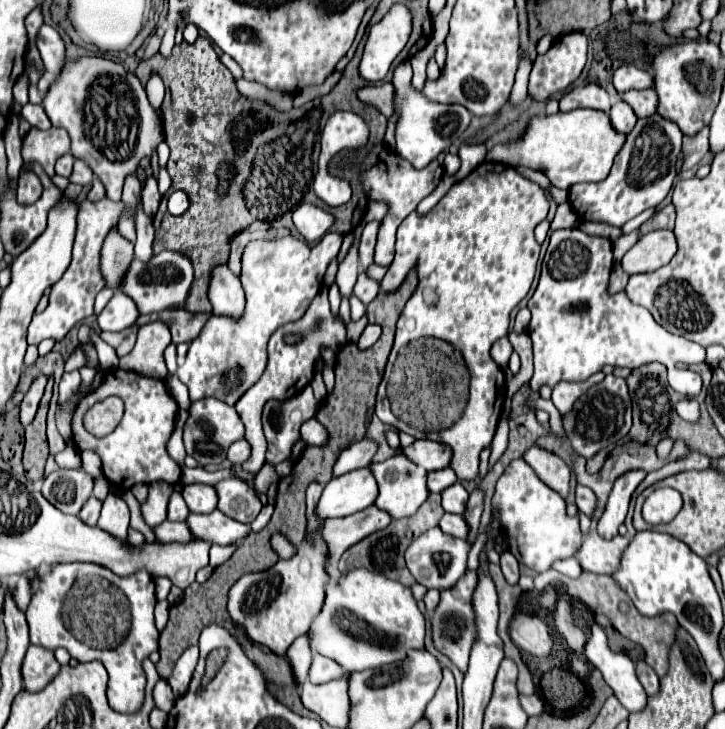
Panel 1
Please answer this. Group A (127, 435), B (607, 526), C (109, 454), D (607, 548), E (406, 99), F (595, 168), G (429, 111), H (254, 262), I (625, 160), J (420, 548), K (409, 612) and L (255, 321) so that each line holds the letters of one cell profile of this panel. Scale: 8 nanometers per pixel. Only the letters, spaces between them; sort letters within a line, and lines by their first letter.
A C
B
D
E G
F
H L
I
J
K

